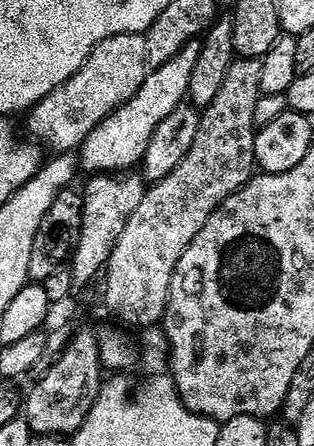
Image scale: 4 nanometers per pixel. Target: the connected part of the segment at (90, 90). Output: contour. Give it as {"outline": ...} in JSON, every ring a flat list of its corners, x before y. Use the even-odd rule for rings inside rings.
{"outline":[[141,33,113,35,92,51,87,62,57,91,41,99,26,114,27,129,40,146,55,153,78,150,83,141,113,111,133,99,149,72,147,38],[48,145,48,146,47,146]]}

